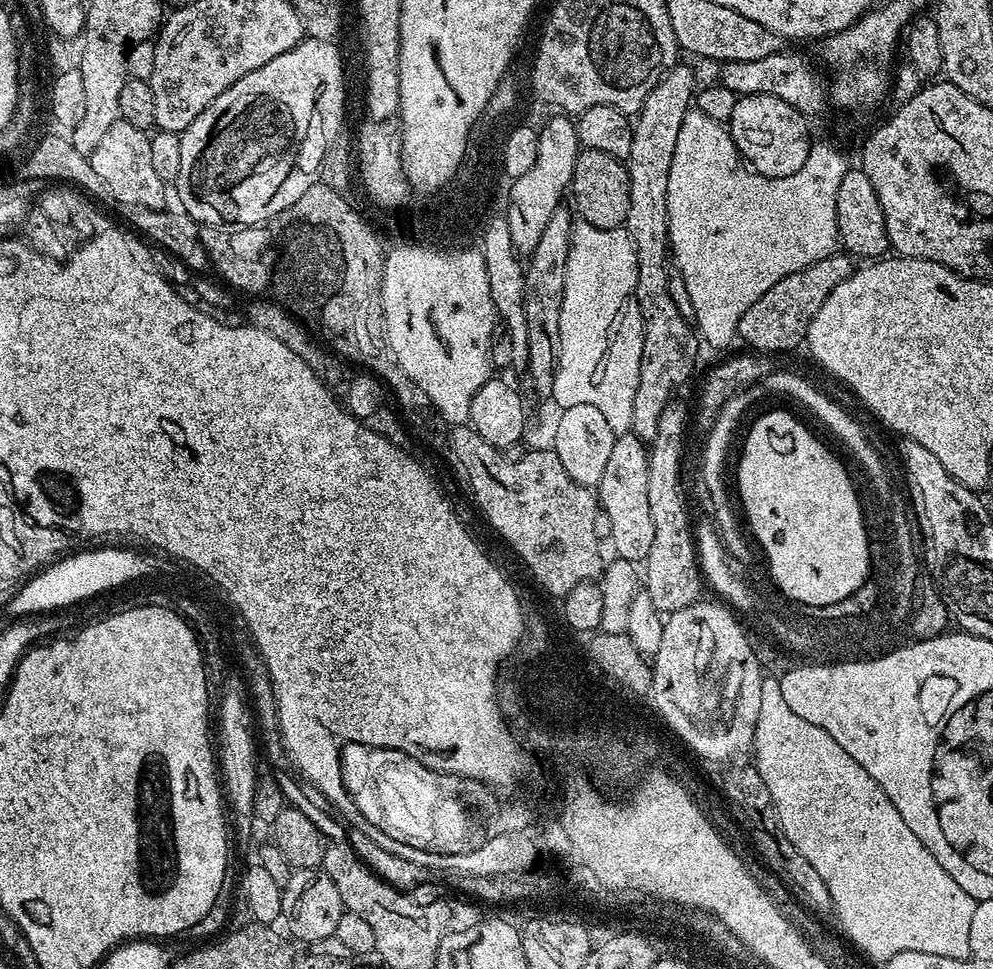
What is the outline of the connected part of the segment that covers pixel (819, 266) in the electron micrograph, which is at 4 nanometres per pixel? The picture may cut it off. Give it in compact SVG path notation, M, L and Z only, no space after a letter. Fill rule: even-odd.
M837 250L831 256L794 274L786 274L782 282L774 282L774 286L770 286L770 290L766 290L766 294L762 294L762 298L758 298L758 302L754 302L746 314L742 314L742 322L738 322L739 339L751 340L753 344L760 345L760 348L770 348L775 354L788 352L799 344L801 347L805 343L814 314L818 314L818 310L822 310L822 302L830 298L830 290L851 276L853 271L853 257Z

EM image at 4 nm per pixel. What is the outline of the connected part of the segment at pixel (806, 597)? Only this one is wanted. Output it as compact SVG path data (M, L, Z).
M764 412L744 436L744 449L736 464L736 488L744 503L751 535L764 547L768 568L777 589L790 601L830 606L853 595L869 575L868 532L853 477L844 464L799 420L788 412Z

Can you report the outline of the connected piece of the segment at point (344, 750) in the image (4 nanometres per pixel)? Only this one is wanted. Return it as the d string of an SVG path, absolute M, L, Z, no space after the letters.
M369 744L345 746L336 751L336 776L340 776L352 808L360 812L359 823L372 824L380 836L388 836L412 852L428 852L428 856L433 855L430 848L439 850L444 844L460 844L460 850L466 850L464 840L456 840L456 836L468 836L464 832L464 824L468 824L464 808L456 804L456 796L440 792L444 788L440 772L422 766L410 754Z

